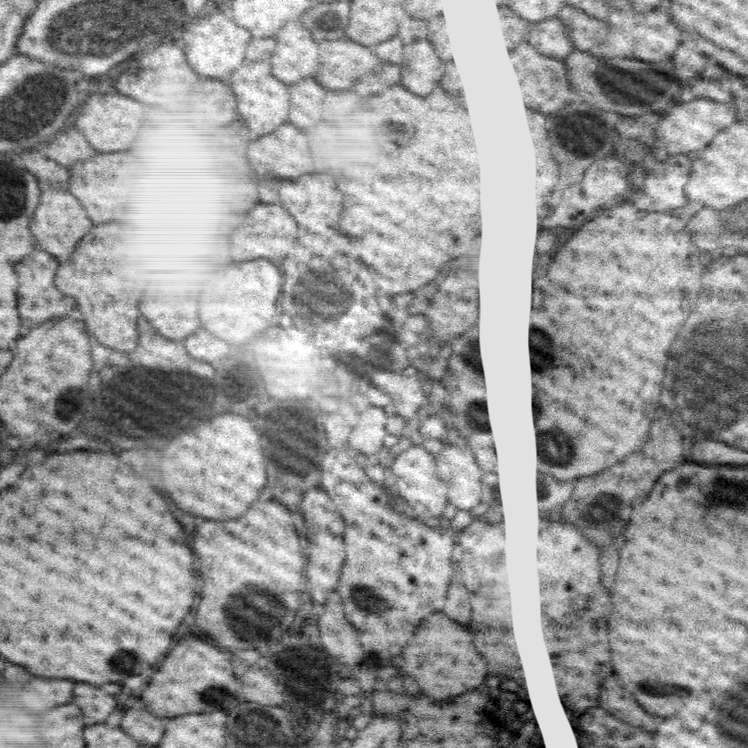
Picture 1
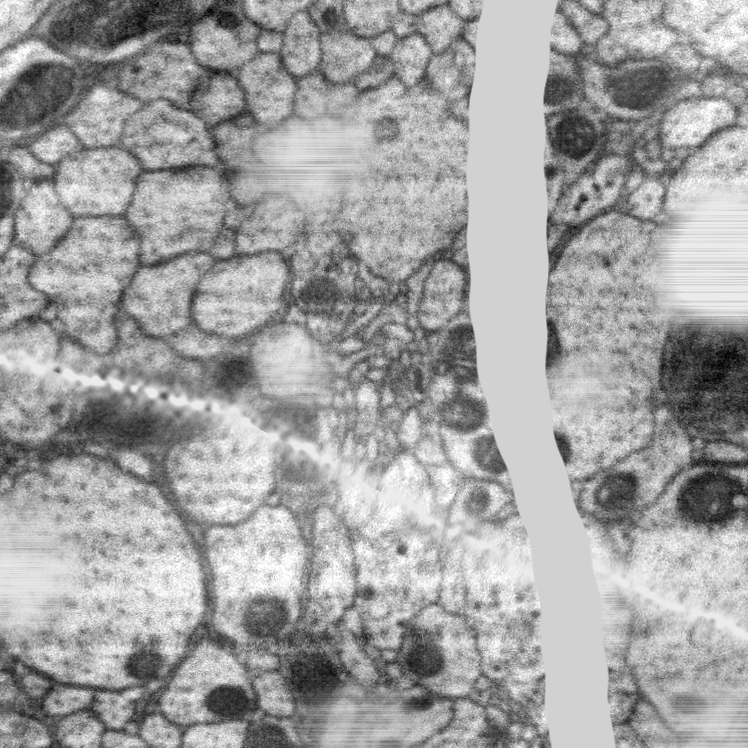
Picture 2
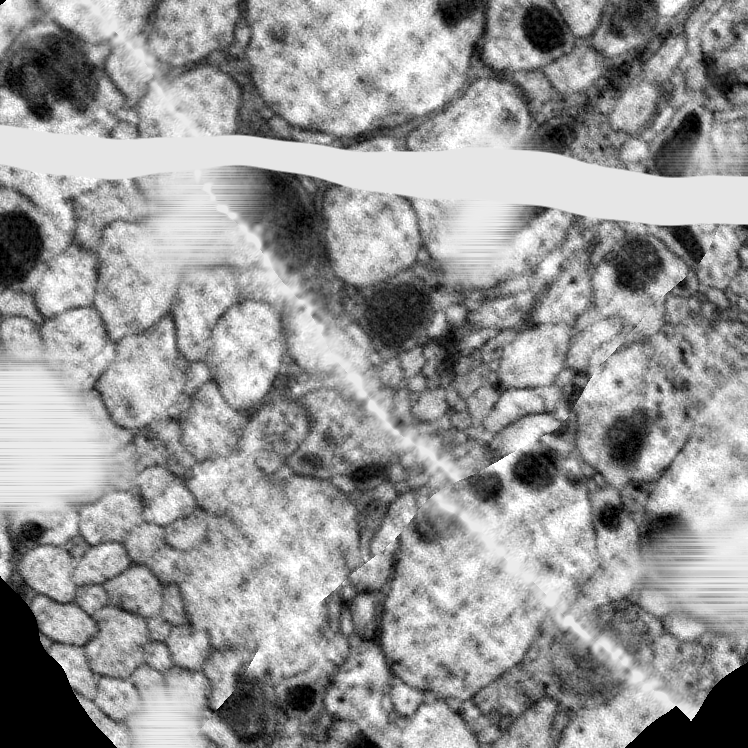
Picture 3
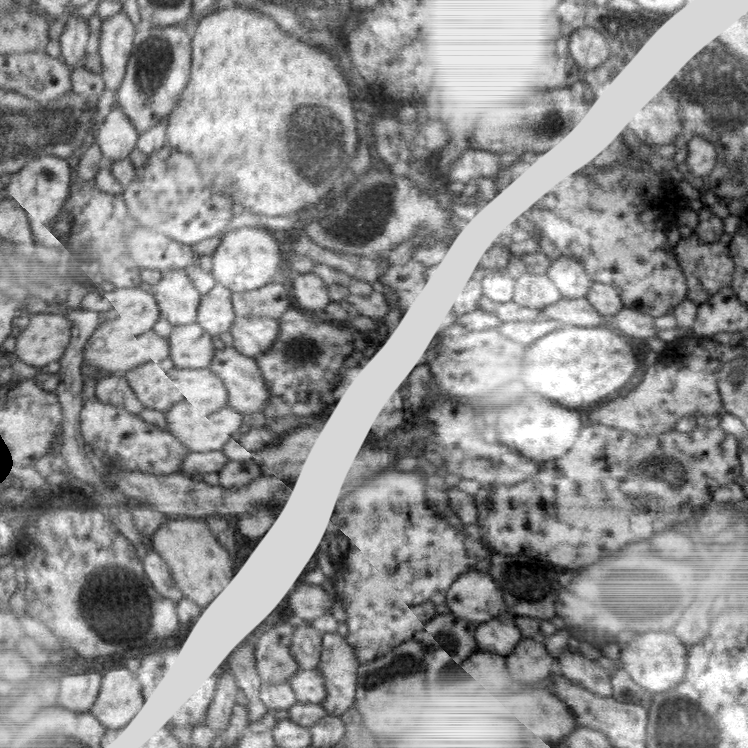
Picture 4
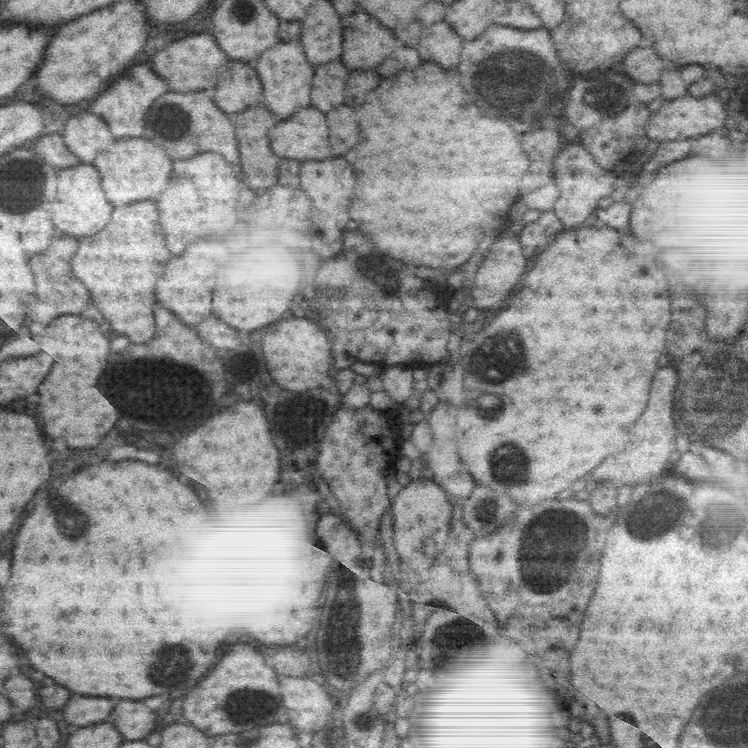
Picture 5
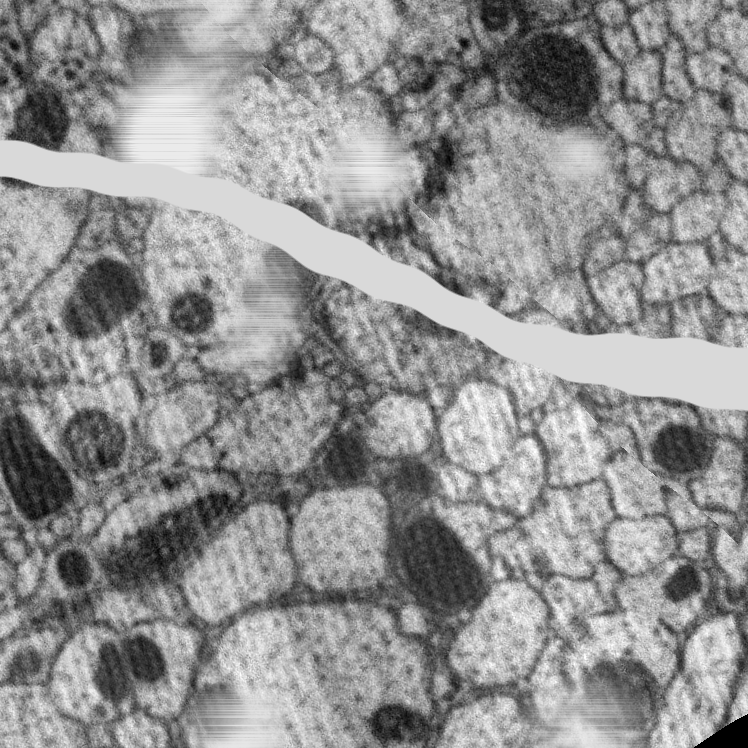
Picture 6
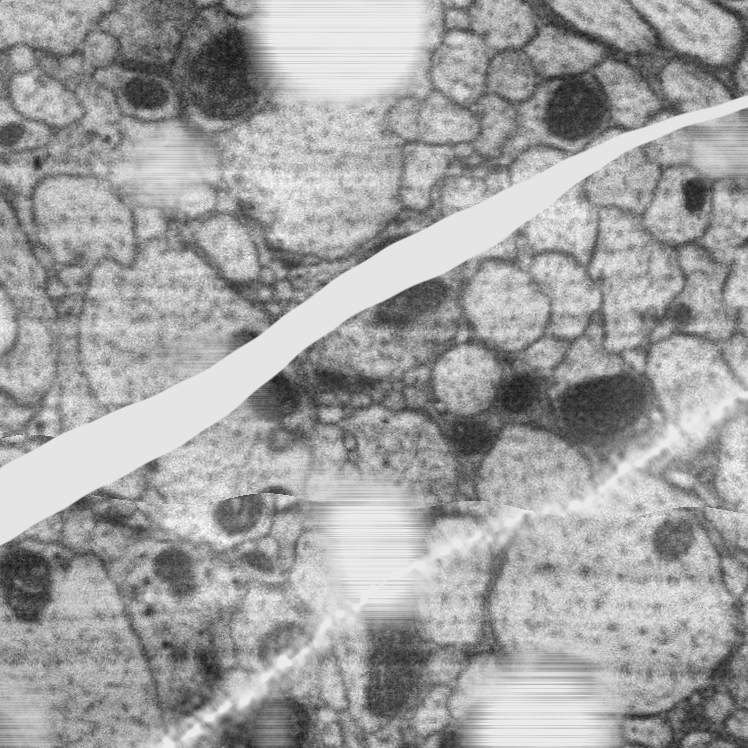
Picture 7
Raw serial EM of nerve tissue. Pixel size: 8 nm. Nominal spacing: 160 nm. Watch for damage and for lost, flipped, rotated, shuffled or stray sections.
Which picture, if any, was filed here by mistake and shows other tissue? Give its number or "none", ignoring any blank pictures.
4

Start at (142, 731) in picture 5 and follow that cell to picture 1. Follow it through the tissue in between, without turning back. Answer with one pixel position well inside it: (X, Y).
(97, 705)

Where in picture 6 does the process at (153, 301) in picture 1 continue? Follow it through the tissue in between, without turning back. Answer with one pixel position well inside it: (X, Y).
(514, 486)

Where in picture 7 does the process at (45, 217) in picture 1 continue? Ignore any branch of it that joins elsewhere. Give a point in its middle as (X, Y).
(678, 214)

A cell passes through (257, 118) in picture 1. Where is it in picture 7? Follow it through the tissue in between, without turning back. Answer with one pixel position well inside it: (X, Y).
(457, 69)

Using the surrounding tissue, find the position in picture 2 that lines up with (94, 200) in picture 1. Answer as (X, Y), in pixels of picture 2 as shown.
(73, 196)

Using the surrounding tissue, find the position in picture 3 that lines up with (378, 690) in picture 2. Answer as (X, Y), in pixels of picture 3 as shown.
(636, 152)

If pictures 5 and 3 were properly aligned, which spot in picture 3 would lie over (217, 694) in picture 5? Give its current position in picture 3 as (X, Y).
(513, 17)

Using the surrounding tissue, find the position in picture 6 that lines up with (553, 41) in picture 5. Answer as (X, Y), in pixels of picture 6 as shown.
(576, 23)

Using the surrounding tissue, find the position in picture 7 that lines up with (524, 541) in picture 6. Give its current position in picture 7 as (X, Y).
(627, 318)

